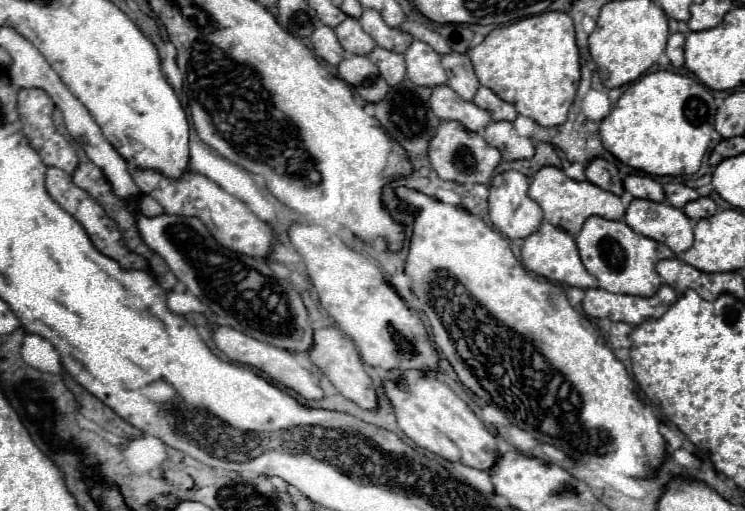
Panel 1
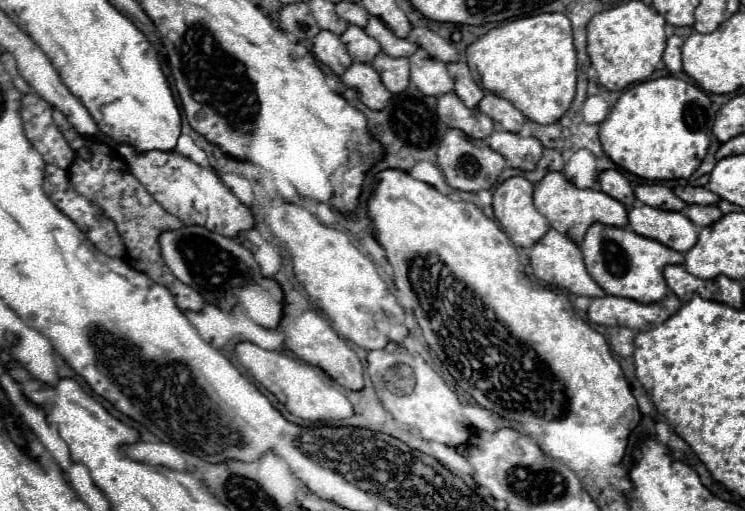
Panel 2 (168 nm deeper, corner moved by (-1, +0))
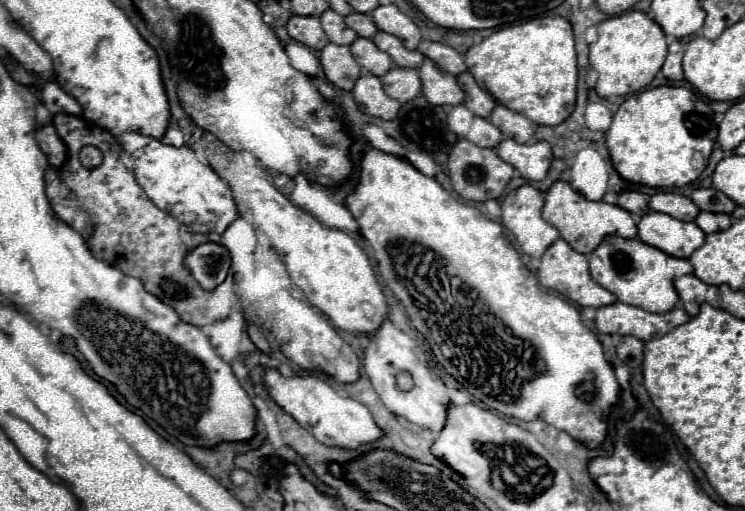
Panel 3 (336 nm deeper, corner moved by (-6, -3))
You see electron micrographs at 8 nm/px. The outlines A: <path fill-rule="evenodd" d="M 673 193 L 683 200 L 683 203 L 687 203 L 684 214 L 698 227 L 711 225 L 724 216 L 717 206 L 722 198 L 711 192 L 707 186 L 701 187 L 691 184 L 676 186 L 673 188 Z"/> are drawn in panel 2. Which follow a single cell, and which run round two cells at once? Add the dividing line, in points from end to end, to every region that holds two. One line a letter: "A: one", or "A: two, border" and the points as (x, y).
A: two, border (687, 205), (692, 203), (716, 205)

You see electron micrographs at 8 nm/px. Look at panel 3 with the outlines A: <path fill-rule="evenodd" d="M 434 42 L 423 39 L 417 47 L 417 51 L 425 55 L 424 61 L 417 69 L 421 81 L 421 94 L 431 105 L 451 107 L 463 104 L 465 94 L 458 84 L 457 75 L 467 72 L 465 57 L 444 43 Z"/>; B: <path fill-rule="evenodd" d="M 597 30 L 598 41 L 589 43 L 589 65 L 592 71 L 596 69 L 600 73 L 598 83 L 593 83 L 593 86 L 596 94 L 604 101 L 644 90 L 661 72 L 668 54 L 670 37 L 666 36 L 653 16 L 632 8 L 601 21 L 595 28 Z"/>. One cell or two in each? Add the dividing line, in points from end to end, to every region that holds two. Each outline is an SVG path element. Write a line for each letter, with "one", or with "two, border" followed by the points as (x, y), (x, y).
A: two, border (425, 58), (430, 58), (456, 76)
B: one

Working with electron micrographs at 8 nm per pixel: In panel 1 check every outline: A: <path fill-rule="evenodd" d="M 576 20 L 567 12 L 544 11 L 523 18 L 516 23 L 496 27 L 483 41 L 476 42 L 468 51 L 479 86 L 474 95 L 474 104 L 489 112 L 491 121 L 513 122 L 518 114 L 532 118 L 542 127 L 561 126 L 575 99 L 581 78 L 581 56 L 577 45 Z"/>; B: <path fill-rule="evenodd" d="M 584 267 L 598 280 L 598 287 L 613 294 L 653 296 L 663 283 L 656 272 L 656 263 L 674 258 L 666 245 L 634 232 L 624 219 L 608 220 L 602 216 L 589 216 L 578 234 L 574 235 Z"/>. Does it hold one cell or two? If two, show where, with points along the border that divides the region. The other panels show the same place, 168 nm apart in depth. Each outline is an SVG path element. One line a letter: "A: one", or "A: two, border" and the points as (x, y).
A: two, border (481, 85), (489, 87), (504, 100), (511, 103), (519, 113)
B: one

